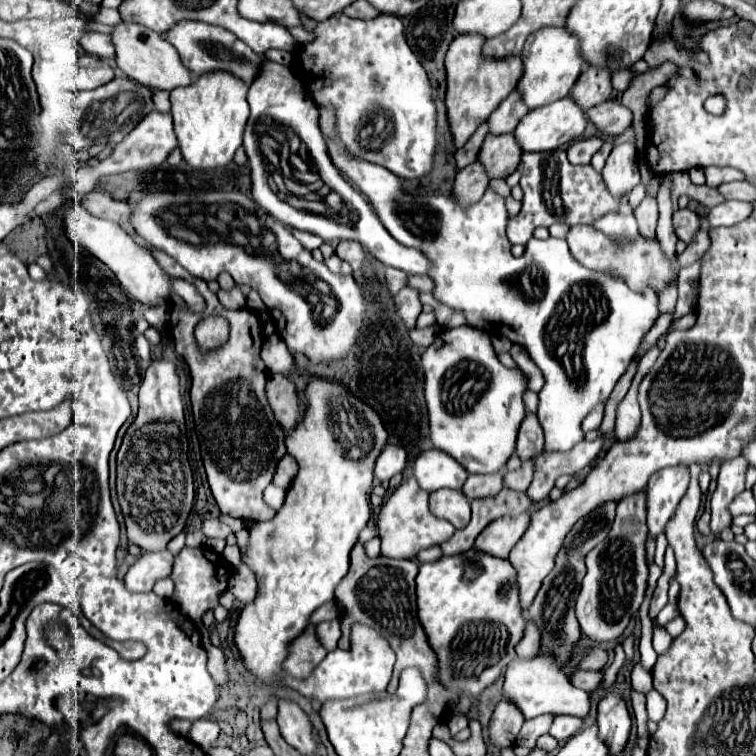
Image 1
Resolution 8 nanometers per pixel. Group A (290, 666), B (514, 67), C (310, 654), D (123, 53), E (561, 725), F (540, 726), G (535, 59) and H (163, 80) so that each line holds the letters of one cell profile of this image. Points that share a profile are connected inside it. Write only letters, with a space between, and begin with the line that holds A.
A C
B
D H
E
F
G

